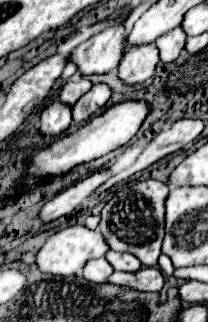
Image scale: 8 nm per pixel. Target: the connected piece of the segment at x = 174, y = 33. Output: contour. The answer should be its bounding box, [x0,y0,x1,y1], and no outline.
[156,28,186,62]

